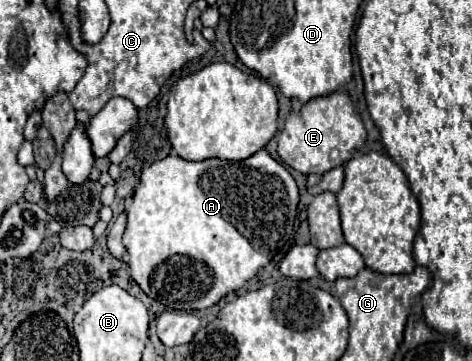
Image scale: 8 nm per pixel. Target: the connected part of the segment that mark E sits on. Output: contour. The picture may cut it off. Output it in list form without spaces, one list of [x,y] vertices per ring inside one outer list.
[[[335,91],[325,97],[315,97],[299,111],[299,119],[289,117],[277,135],[279,157],[299,173],[325,173],[359,153],[367,141],[367,131],[361,117],[355,113],[351,97],[345,91]]]

